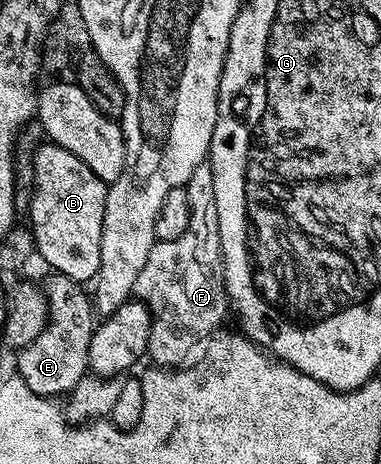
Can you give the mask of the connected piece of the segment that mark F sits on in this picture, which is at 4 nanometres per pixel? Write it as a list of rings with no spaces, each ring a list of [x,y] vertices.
[[[207,163],[194,167],[194,175],[190,175],[184,190],[186,199],[190,199],[190,227],[186,227],[186,231],[178,235],[178,239],[157,241],[150,247],[150,255],[146,255],[146,263],[138,275],[134,294],[135,300],[141,301],[152,313],[147,356],[152,357],[153,366],[171,370],[183,366],[189,360],[187,357],[196,348],[199,350],[208,338],[221,328],[220,320],[230,313],[230,302],[224,282],[222,243],[218,235],[218,203],[214,199],[212,168]]]

